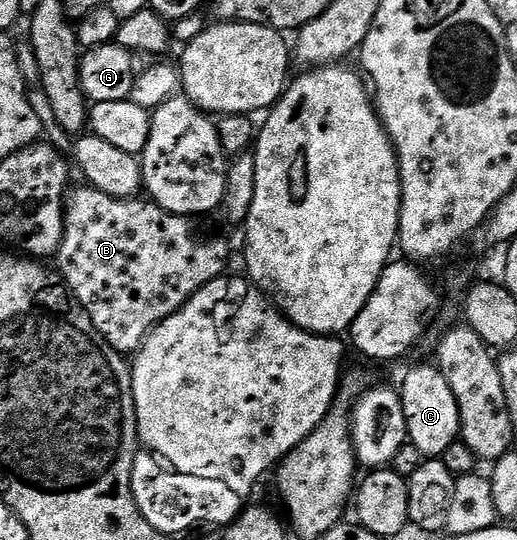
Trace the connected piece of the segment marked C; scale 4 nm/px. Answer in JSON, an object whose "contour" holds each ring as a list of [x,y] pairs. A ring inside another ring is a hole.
{"contour":[[[437,365],[414,366],[402,378],[402,386],[397,387],[399,398],[402,400],[403,418],[406,421],[406,437],[409,445],[415,446],[422,453],[422,456],[442,456],[446,449],[459,437],[458,429],[458,405],[452,390],[448,388],[442,373]]]}

